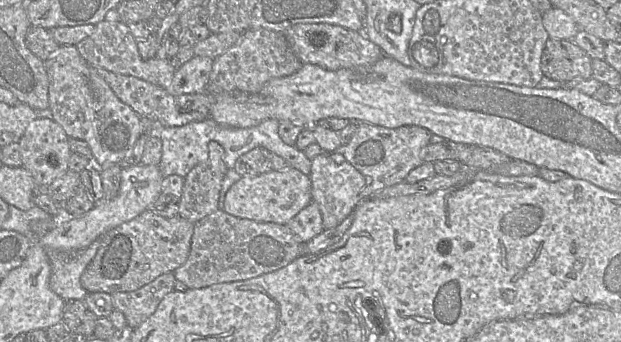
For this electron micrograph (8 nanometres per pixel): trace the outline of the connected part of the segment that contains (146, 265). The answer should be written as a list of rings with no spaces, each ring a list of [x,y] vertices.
[[[151,208],[135,218],[102,234],[96,255],[80,276],[81,286],[88,292],[113,294],[139,289],[156,277],[173,272],[187,260],[194,223],[176,215],[165,218]]]

